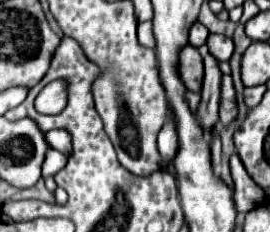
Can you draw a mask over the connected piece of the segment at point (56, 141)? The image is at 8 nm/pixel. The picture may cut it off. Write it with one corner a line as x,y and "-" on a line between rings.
53,129
53,131
49,131
49,133
47,133
47,143
49,143
53,149
61,151
63,155
69,155
71,149
73,149
73,145
71,145
71,135
69,135
65,129

